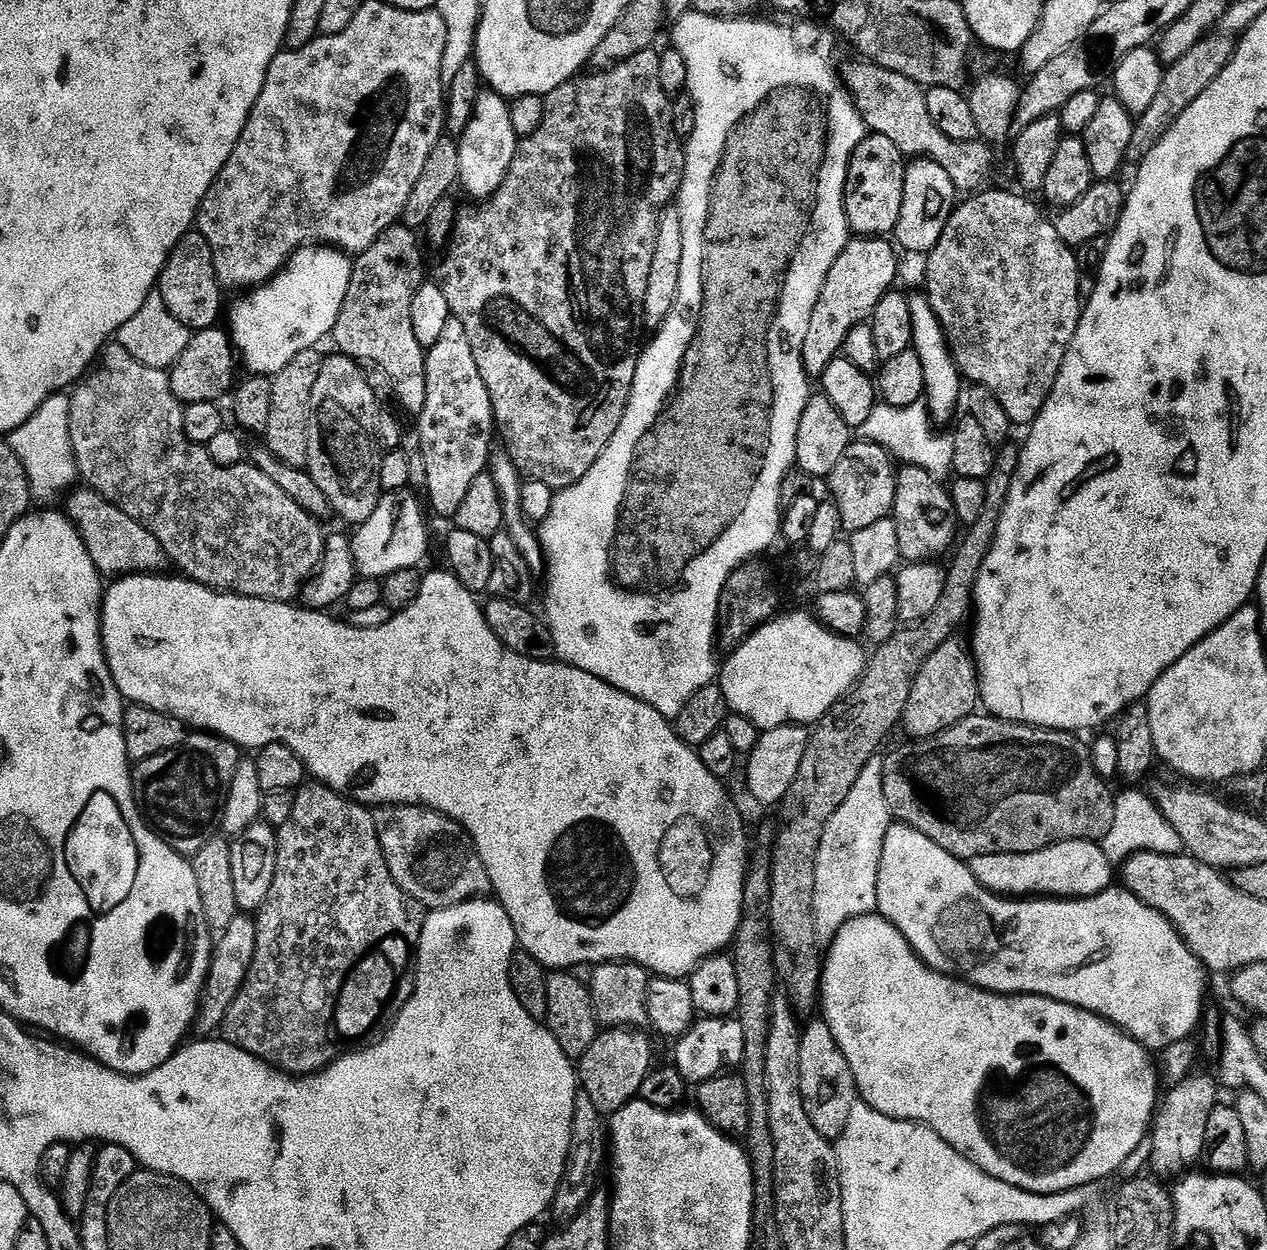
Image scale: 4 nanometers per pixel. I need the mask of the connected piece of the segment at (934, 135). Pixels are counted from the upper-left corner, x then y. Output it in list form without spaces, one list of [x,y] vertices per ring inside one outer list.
[[[856,58],[853,64],[842,68],[842,79],[865,125],[873,133],[890,138],[905,157],[930,158],[938,162],[938,166],[942,166],[942,170],[950,174],[954,186],[961,193],[972,194],[987,185],[984,183],[991,178],[992,171],[996,168],[993,145],[980,138],[972,141],[954,141],[947,137],[931,118],[927,109],[925,89],[919,84],[902,74],[894,74],[894,70],[886,70],[863,58]]]

